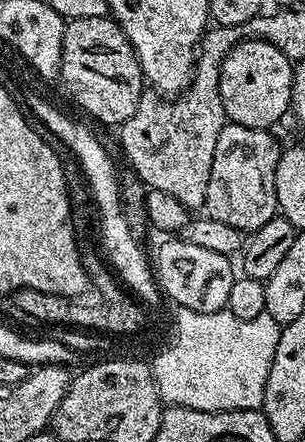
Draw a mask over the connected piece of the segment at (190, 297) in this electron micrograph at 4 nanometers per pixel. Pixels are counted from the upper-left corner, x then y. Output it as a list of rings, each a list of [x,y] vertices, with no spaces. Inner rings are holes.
[[[181,237],[167,239],[170,240],[160,244],[158,252],[152,255],[152,270],[165,298],[179,303],[177,306],[184,311],[216,313],[223,310],[236,278],[235,264],[233,267],[227,256],[212,253],[212,249],[204,249],[200,245],[192,245],[187,239]]]

